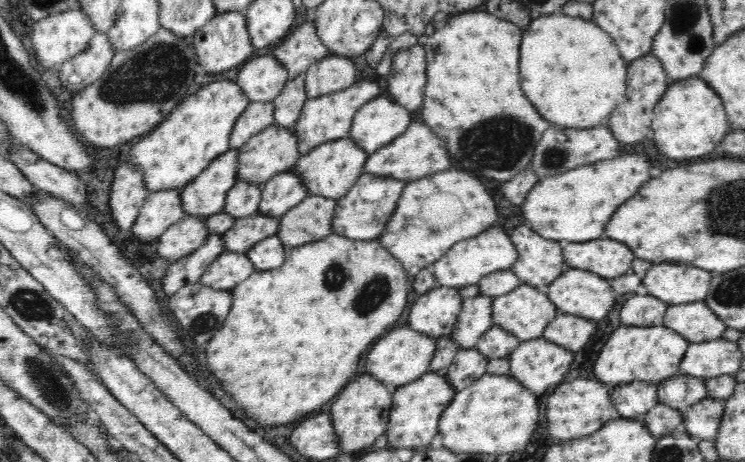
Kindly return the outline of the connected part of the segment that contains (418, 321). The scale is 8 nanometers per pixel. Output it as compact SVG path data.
M436 286L426 294L414 297L416 302L410 308L408 326L436 340L450 335L456 327L463 303L458 291L449 286Z

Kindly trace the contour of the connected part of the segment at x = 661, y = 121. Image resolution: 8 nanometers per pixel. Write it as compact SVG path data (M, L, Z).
M693 75L669 83L666 94L655 106L652 130L654 142L662 154L666 154L670 160L688 160L714 152L714 148L728 132L728 120L718 94L710 90L710 85L705 80Z

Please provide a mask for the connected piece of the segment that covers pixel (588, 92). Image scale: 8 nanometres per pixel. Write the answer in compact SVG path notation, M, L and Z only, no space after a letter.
M562 13L541 15L531 22L522 36L520 46L520 80L528 100L544 120L556 126L586 129L602 124L602 120L612 114L620 100L626 101L626 62L622 60L613 38L605 30L600 30L594 22Z

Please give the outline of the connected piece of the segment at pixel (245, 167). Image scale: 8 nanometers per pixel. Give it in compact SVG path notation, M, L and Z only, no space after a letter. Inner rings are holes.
M274 123L255 134L238 149L237 181L263 186L273 176L291 170L300 157L298 141L292 127L284 128Z

